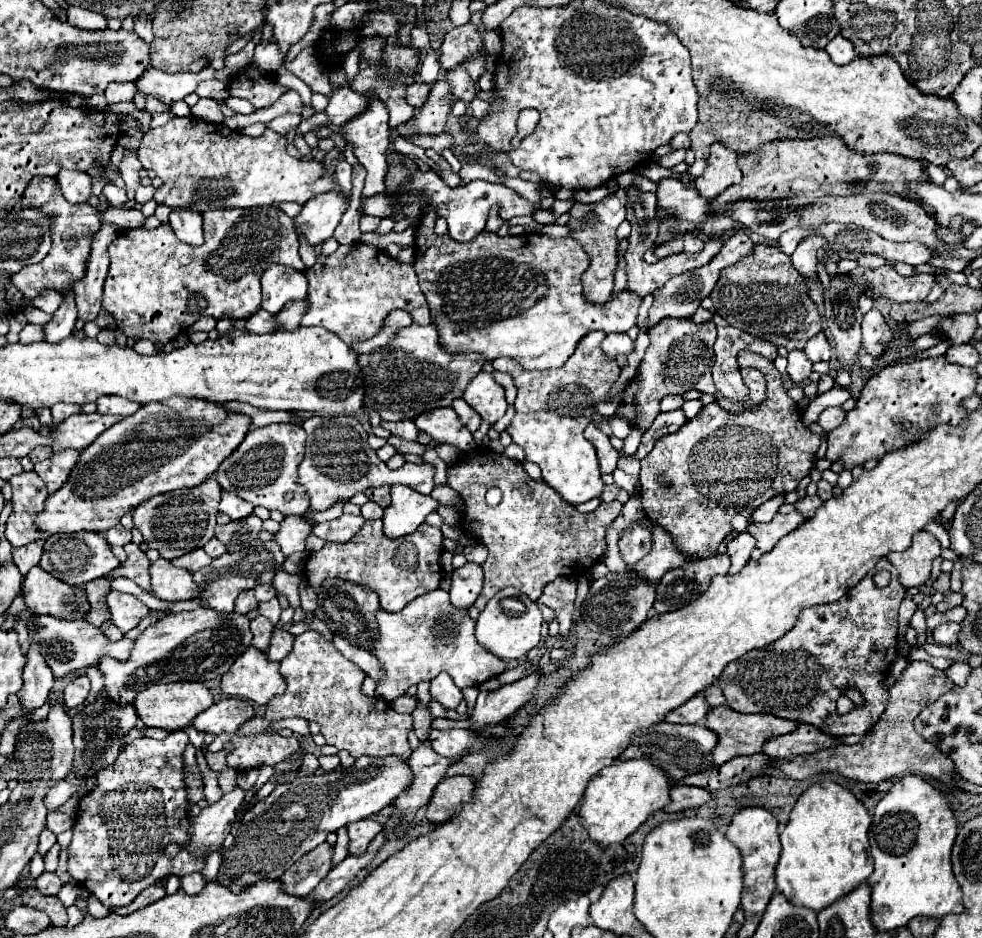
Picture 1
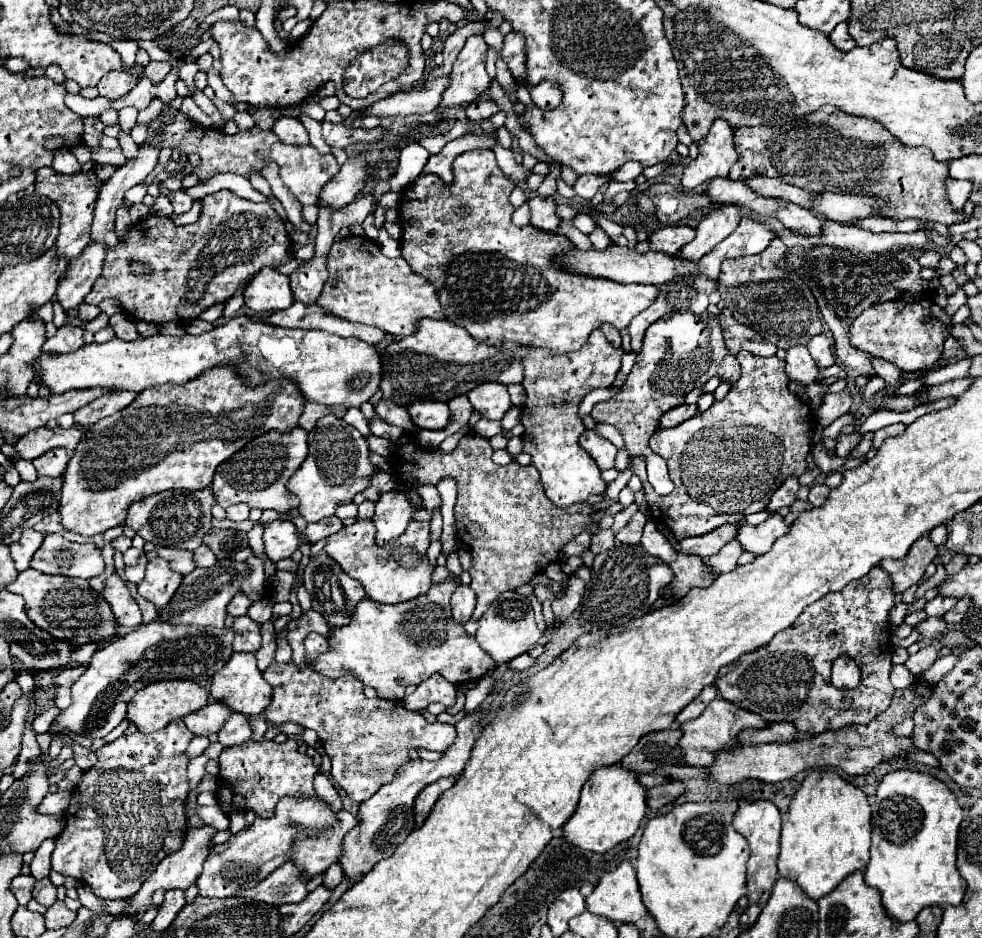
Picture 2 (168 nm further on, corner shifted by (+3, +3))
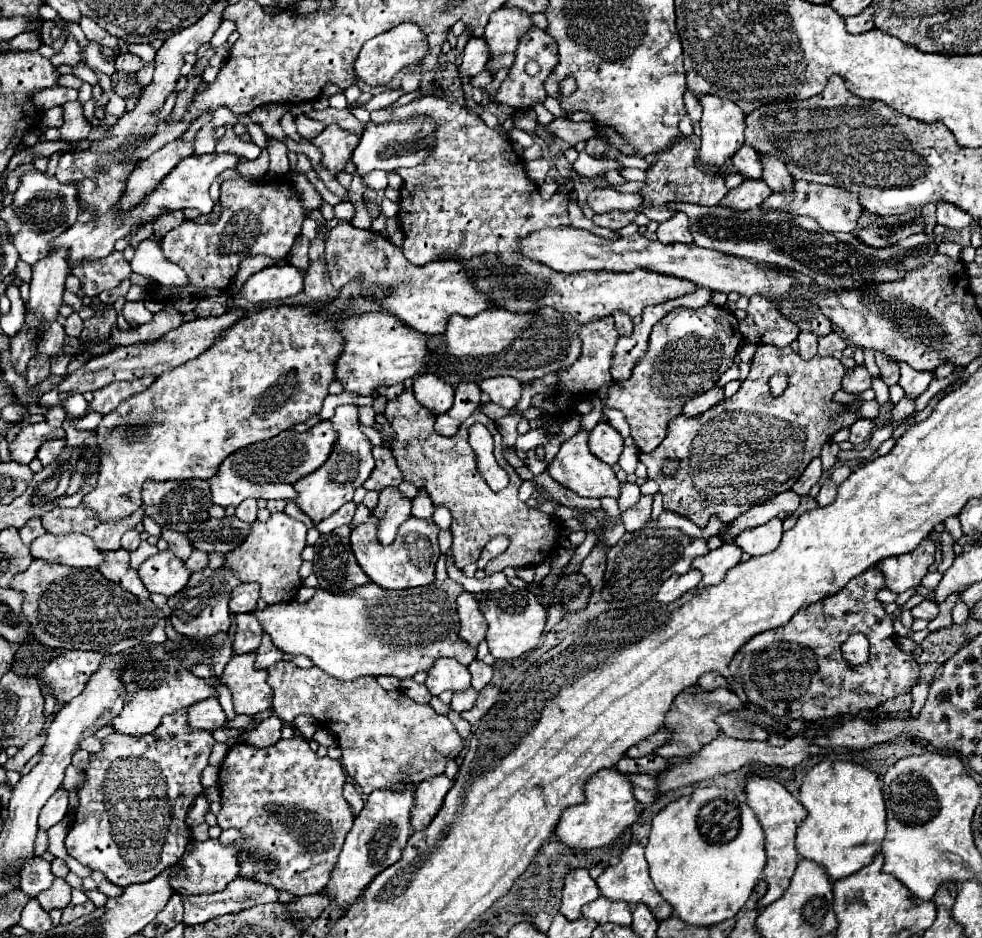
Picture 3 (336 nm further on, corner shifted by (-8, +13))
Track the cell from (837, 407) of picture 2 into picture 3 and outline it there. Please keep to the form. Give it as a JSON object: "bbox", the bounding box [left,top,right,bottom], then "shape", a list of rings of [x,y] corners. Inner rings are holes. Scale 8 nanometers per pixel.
{"bbox":[842,364,872,394],"shape":[[[864,364],[856,366],[850,374],[846,374],[842,378],[842,390],[844,392],[850,392],[850,394],[858,394],[858,392],[864,392],[872,386],[872,376],[868,374],[868,370],[864,368]]]}

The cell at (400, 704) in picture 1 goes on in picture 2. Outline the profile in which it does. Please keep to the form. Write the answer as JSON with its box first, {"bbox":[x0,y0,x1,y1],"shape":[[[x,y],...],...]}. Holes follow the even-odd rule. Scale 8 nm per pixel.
{"bbox":[401,674,457,710],"shape":[[[433,674],[431,678],[421,682],[413,694],[405,696],[401,704],[407,710],[425,710],[431,702],[453,706],[455,694],[457,694],[457,688],[451,682],[447,682],[441,674]]]}

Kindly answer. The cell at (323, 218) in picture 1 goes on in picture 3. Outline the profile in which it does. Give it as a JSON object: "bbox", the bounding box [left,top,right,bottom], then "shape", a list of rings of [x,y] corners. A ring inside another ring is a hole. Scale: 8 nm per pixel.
{"bbox":[352,116,436,176],"shape":[[[416,116],[404,122],[382,122],[382,124],[368,122],[366,132],[362,132],[360,144],[354,150],[352,162],[360,176],[372,170],[392,172],[402,166],[418,166],[430,156],[430,152],[436,146],[434,130],[436,130],[436,122],[430,116]]]}

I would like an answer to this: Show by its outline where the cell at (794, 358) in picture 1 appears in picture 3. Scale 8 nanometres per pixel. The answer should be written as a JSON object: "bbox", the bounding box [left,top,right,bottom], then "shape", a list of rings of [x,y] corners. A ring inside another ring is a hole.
{"bbox":[798,332,818,360],"shape":[[[800,332],[800,336],[798,336],[798,344],[800,344],[798,354],[800,354],[804,360],[810,360],[810,358],[816,356],[818,336],[814,336],[814,334],[810,334],[810,332]]]}

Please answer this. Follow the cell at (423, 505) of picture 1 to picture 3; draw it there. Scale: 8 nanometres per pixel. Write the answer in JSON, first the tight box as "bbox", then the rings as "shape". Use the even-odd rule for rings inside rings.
{"bbox":[372,488,412,544],"shape":[[[384,488],[380,492],[378,506],[372,510],[372,516],[378,520],[378,540],[380,544],[390,544],[396,536],[400,524],[410,516],[412,502],[402,498],[398,488]]]}

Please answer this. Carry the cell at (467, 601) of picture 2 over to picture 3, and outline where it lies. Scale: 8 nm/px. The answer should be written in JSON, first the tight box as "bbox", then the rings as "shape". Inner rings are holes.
{"bbox":[456,592,486,648],"shape":[[[462,592],[458,596],[456,610],[458,610],[458,618],[460,618],[458,636],[466,644],[478,648],[478,644],[482,640],[486,640],[486,620],[484,620],[482,612],[478,610],[478,600],[474,598],[474,594]]]}

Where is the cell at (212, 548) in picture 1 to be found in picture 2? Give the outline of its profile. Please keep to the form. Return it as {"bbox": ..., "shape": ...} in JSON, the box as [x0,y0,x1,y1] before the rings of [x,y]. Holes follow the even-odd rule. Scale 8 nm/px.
{"bbox":[193,544,217,566],"shape":[[[203,544],[193,554],[195,554],[197,566],[215,566],[217,564],[215,554],[211,554],[211,550],[207,550],[207,546],[203,546]]]}

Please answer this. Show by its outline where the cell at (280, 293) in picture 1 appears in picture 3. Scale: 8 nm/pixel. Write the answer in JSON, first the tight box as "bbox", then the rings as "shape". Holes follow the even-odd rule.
{"bbox":[238,266,302,302],"shape":[[[270,266],[252,274],[240,292],[238,298],[246,302],[268,302],[290,298],[302,292],[302,272],[294,266]]]}

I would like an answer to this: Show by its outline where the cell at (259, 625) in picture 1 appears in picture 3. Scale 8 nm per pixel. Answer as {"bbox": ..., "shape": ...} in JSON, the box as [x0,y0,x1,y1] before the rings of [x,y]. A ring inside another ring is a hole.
{"bbox":[234,614,262,654],"shape":[[[238,614],[236,616],[236,636],[234,636],[234,654],[254,652],[260,644],[262,628],[254,614]]]}

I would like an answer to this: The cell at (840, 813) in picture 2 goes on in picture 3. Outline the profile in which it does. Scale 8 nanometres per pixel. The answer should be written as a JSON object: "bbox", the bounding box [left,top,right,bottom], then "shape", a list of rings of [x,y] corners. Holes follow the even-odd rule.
{"bbox":[798,760,886,882],"shape":[[[822,760],[804,776],[800,802],[808,810],[808,818],[798,828],[798,854],[820,864],[832,882],[858,872],[874,860],[886,834],[882,784],[874,772],[854,762]]]}

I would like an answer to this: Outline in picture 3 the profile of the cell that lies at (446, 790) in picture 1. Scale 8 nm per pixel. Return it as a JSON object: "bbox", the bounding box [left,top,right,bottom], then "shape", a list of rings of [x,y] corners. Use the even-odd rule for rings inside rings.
{"bbox":[412,774,452,832],"shape":[[[444,774],[424,780],[416,786],[414,808],[412,808],[412,828],[416,832],[424,830],[434,820],[450,788],[452,788],[452,780],[446,778]]]}

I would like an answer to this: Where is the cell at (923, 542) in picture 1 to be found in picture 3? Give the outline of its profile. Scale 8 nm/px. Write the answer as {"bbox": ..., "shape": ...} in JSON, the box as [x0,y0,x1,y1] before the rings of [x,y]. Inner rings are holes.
{"bbox":[876,538,936,594],"shape":[[[926,538],[914,552],[906,556],[886,558],[876,568],[884,572],[886,588],[892,590],[894,594],[900,594],[908,588],[920,586],[920,580],[926,576],[926,572],[934,564],[934,552],[936,552],[934,542]]]}

